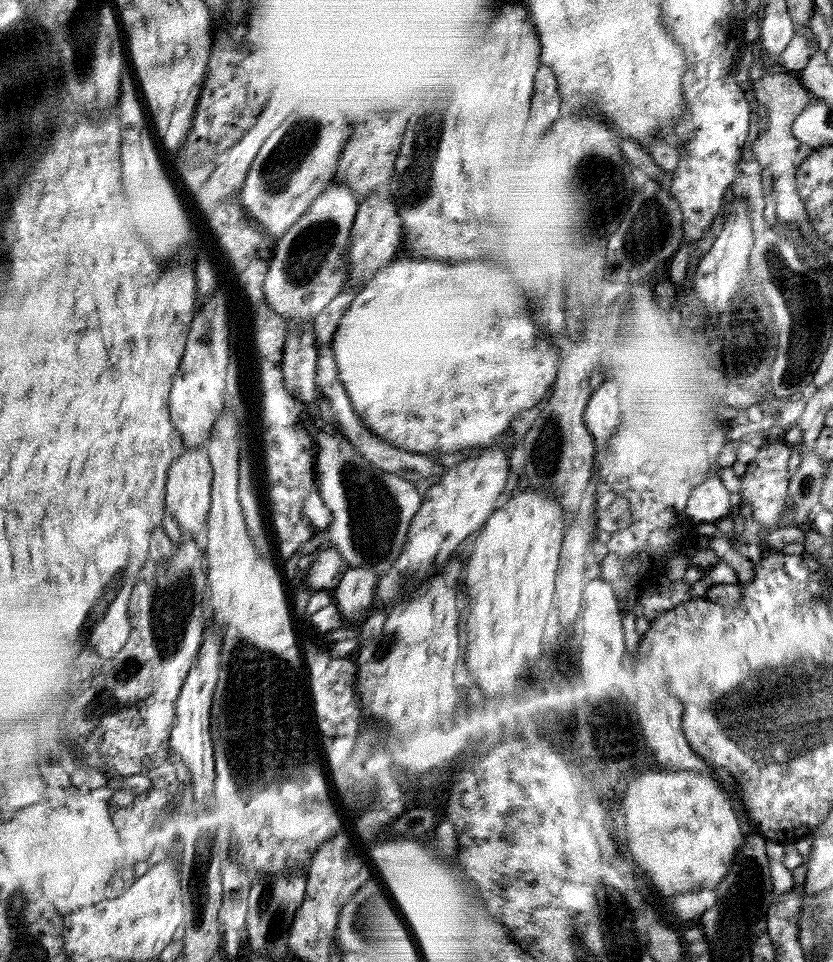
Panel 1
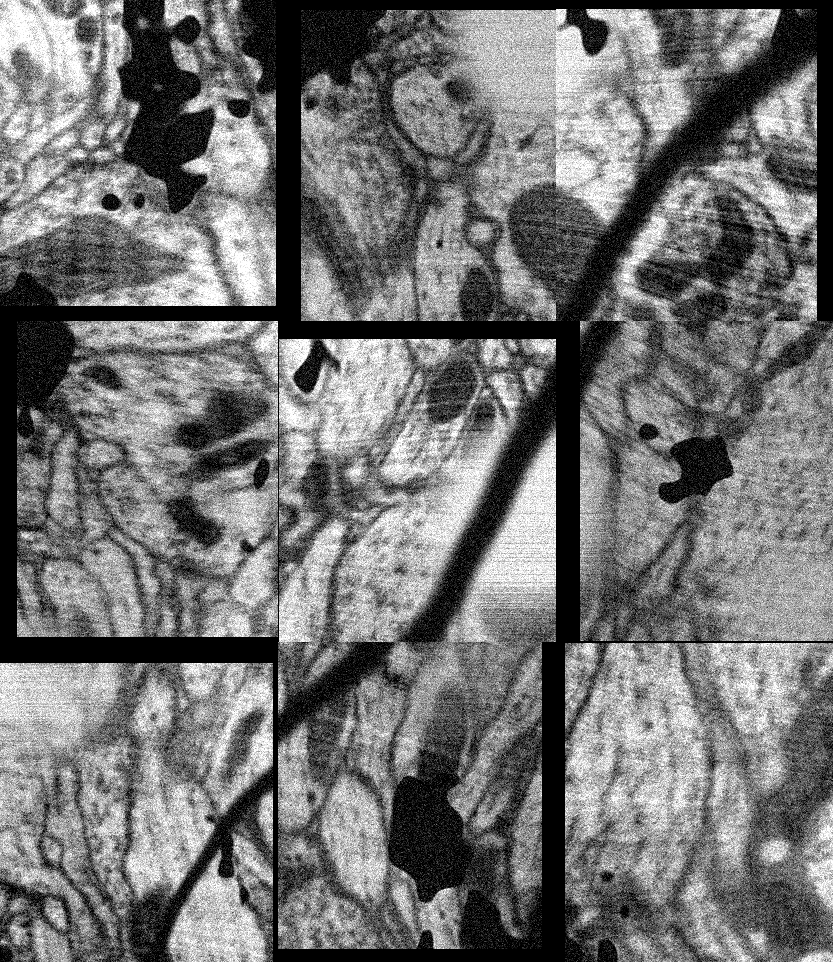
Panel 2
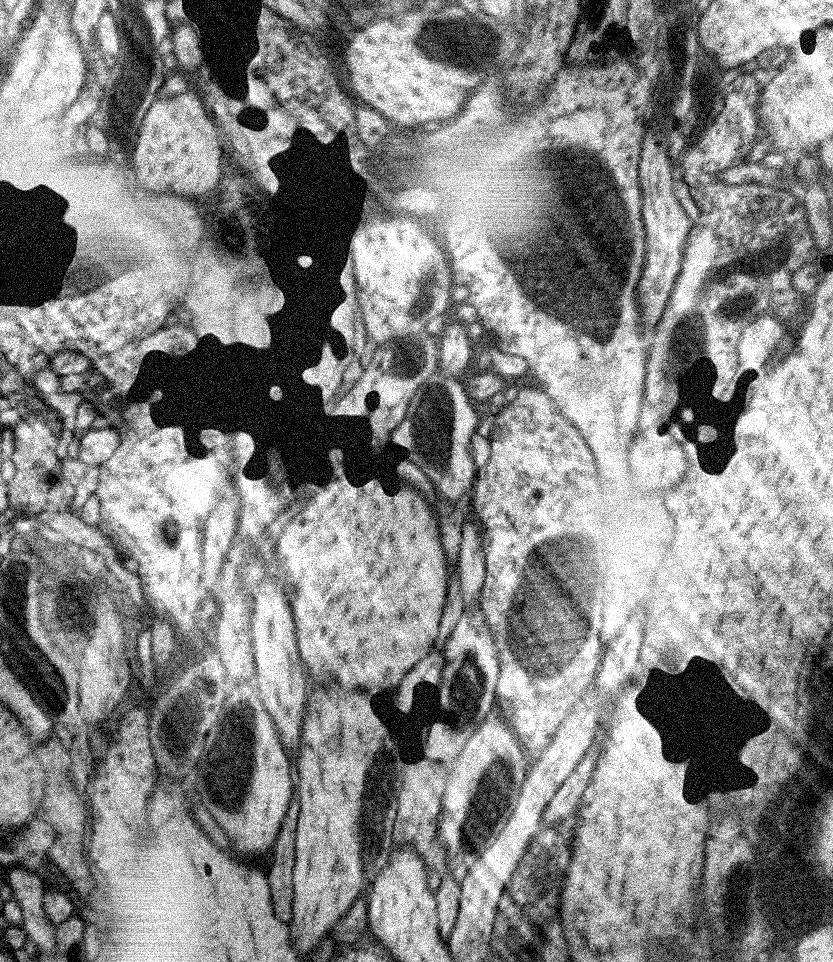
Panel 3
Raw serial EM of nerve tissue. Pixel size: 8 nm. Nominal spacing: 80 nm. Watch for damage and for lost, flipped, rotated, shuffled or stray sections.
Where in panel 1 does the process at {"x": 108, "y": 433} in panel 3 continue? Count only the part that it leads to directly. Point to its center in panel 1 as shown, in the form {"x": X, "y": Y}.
{"x": 709, "y": 501}

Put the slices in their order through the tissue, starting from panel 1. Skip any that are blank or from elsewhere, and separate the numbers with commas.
1, 3, 2

